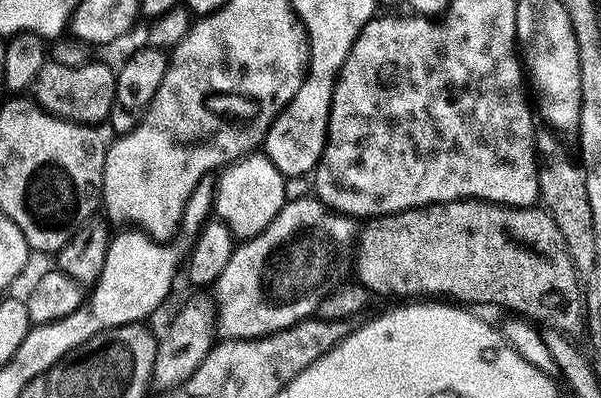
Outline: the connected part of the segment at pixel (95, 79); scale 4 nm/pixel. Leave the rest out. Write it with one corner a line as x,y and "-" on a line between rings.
89,42
88,47
81,46
75,55
61,57
38,57
28,68
26,75
26,98
32,106
42,113
54,117
73,127
85,129
104,129
109,126
116,115
116,94
118,93
118,77
120,76
120,59
111,46

